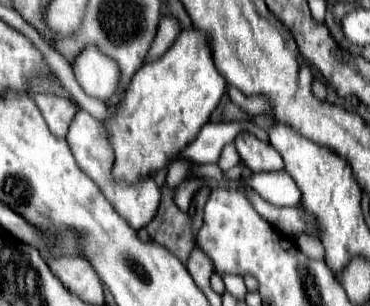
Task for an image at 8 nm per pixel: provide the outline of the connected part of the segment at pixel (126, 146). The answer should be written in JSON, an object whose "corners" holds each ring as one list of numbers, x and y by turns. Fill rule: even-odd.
{"corners":[[184,29,160,59,144,63,136,71,122,103,104,123,116,151,114,175,132,181,166,167,208,123,226,87,224,77,214,67,206,31]]}

